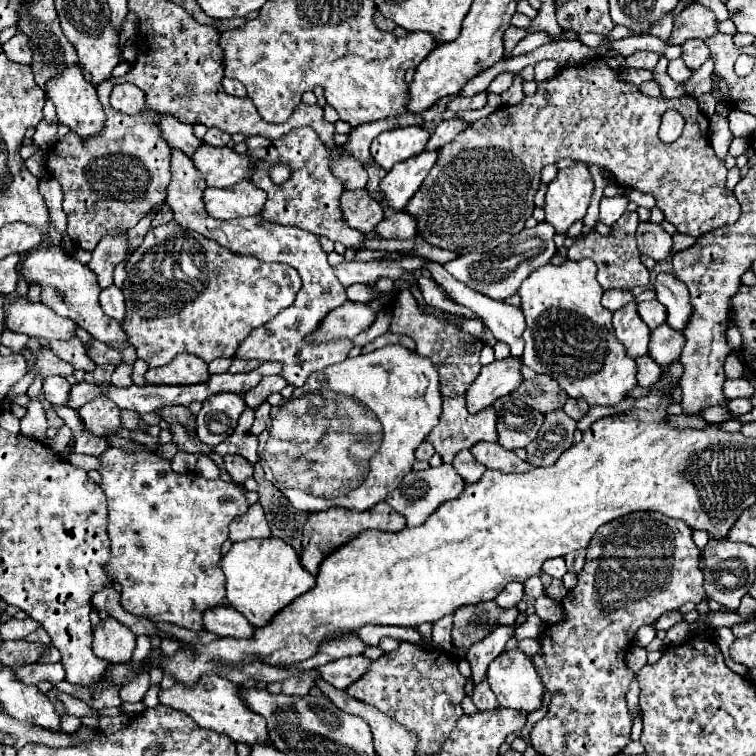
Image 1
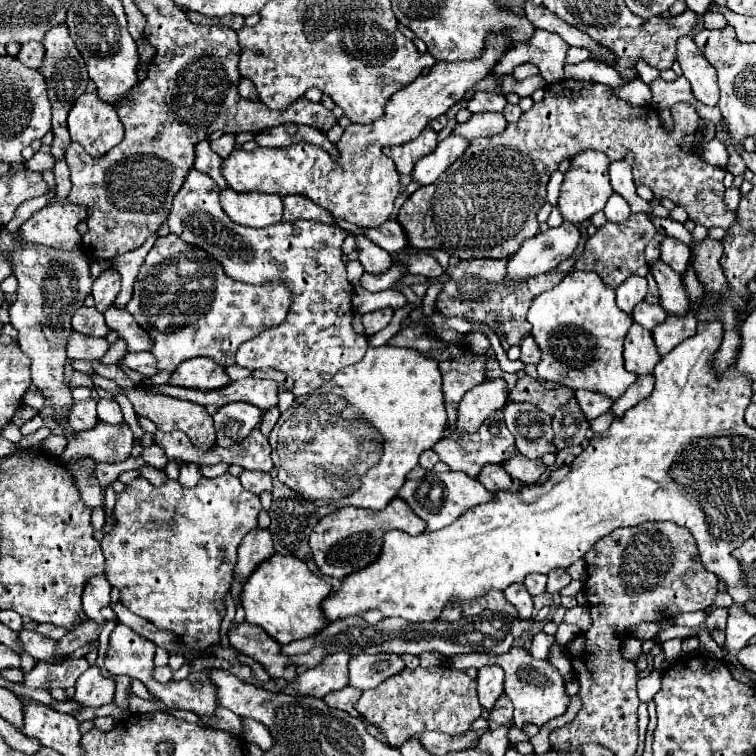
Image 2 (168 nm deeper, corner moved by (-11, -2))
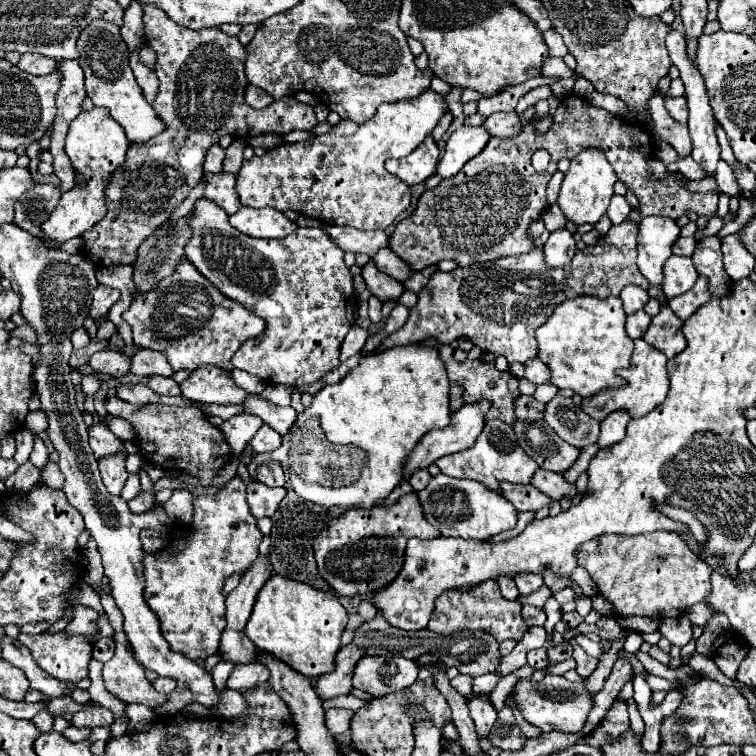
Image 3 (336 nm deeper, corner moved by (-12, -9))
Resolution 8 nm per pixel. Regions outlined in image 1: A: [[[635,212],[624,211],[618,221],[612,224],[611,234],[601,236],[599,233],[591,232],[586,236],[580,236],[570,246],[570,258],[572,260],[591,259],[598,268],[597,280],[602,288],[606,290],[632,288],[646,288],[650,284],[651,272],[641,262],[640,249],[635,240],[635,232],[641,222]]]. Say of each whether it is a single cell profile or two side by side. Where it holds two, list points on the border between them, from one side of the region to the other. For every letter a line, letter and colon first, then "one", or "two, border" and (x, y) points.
A: one

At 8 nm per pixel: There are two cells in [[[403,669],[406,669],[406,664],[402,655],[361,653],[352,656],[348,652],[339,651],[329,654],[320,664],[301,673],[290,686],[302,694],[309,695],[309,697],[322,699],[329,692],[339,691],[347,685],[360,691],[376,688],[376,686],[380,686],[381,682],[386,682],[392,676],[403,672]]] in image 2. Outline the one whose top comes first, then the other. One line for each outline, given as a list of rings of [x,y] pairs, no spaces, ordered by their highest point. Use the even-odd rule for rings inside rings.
[[[345,651],[329,654],[320,664],[301,673],[290,686],[309,697],[325,698],[329,692],[349,685],[348,663],[351,657]]]
[[[394,653],[365,654],[352,656],[348,663],[349,686],[360,691],[380,686],[381,682],[396,676],[406,669],[402,655]]]

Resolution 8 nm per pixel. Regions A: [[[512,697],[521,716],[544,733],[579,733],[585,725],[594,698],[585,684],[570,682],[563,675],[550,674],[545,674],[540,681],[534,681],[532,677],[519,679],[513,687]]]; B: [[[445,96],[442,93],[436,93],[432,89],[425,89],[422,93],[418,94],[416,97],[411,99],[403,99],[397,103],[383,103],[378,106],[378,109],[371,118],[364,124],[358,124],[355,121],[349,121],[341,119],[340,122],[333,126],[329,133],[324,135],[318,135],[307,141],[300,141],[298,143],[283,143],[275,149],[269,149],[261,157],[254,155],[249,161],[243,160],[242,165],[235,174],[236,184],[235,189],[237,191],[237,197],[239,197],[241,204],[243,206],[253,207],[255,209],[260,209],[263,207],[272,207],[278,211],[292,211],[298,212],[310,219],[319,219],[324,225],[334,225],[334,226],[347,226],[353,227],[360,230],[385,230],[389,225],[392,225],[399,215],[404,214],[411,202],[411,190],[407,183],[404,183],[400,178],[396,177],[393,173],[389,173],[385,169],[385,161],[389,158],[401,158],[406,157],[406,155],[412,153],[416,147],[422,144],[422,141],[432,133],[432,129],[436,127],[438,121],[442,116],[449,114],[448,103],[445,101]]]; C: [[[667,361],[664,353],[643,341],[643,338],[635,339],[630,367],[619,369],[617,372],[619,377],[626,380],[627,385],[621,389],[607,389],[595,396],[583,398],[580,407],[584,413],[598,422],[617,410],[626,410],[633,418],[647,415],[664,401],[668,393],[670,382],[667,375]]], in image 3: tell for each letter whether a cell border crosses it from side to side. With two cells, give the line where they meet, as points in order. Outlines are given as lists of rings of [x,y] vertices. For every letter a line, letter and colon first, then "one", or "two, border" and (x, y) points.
A: one
B: one
C: one

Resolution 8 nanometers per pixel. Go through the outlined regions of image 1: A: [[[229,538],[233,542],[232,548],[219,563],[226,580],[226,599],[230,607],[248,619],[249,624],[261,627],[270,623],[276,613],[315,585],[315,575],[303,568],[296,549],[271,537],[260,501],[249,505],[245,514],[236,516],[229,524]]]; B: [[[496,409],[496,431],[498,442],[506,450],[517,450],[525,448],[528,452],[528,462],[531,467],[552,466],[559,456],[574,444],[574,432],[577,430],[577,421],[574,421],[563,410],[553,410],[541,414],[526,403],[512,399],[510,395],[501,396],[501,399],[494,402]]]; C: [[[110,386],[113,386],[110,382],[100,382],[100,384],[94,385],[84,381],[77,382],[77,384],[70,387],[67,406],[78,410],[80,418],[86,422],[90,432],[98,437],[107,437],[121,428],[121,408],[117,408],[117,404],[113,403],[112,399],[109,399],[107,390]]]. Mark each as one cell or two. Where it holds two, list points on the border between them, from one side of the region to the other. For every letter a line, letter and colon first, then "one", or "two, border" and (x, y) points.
A: two, border (270, 537), (243, 539), (233, 543)
B: two, border (545, 415), (535, 437), (525, 448)
C: two, border (95, 384), (98, 392), (78, 410)

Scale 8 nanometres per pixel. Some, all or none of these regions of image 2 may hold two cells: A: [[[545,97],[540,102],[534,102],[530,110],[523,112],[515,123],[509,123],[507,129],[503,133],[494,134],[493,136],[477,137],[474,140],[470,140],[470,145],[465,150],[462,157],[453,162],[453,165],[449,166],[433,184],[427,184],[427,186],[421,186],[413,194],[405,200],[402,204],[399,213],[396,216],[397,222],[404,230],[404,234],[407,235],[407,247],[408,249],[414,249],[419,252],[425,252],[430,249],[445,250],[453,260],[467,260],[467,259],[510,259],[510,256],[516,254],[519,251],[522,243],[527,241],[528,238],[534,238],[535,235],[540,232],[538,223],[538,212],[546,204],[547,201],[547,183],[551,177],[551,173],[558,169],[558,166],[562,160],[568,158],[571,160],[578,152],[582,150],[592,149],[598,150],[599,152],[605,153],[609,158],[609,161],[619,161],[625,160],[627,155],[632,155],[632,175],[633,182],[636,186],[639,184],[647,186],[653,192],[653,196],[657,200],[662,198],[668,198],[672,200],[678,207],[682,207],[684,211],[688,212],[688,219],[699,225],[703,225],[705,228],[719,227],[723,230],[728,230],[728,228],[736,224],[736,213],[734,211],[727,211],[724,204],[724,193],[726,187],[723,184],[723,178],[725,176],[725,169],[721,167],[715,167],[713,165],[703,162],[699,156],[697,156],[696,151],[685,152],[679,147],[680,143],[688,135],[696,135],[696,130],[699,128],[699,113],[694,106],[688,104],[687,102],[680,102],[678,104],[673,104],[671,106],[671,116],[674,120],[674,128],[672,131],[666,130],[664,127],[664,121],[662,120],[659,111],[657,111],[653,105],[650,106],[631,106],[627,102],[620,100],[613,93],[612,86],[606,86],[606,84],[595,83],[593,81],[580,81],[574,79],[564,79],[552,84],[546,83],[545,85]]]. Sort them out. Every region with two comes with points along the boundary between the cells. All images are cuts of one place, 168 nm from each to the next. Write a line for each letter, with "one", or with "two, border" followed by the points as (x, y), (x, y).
A: one

